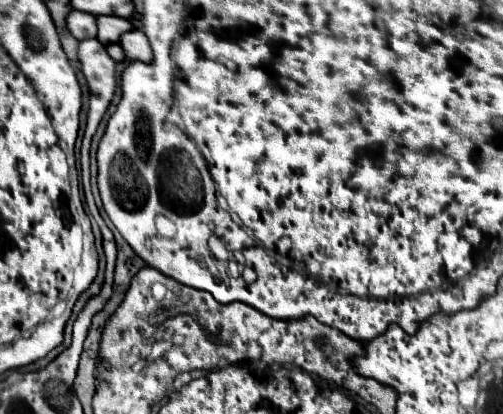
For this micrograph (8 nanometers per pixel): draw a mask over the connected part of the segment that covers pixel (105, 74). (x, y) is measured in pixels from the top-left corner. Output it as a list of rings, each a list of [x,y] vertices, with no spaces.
[[[85,39],[79,43],[79,63],[89,87],[89,129],[83,141],[91,141],[99,119],[103,119],[113,93],[115,93],[115,61],[109,59],[105,47],[97,39]]]

